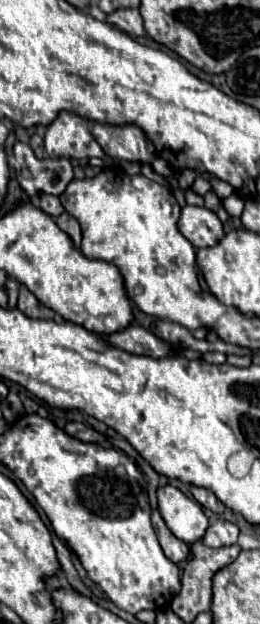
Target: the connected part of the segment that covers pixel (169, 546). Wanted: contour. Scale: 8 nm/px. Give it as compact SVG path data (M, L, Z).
M153 511L151 521L153 521L153 529L155 529L157 537L159 537L161 549L163 549L163 553L167 555L167 559L173 561L173 563L183 563L183 561L187 561L187 557L189 557L189 553L191 553L191 551L189 551L189 545L187 545L185 541L177 539L177 537L167 529L167 525L165 525L163 517L159 515L159 511Z

